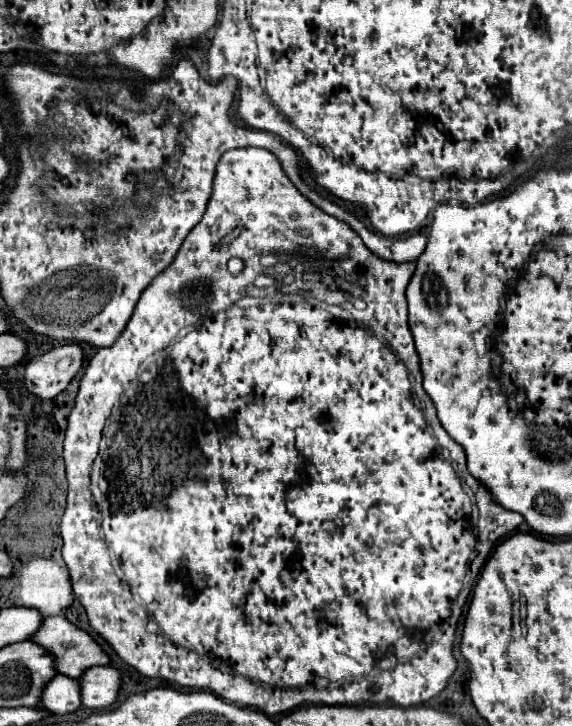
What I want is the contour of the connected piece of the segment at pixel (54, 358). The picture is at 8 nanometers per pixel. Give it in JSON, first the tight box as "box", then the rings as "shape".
{"box":[24,342,82,398],"shape":[[[76,342],[56,346],[26,364],[24,386],[40,398],[54,398],[70,384],[70,380],[82,368],[82,358],[82,346]]]}

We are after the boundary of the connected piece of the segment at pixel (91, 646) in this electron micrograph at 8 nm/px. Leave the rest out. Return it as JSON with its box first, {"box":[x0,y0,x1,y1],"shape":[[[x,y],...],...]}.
{"box":[32,616,110,678],"shape":[[[48,616],[42,622],[40,630],[32,636],[32,640],[36,640],[38,644],[44,644],[44,648],[48,648],[56,656],[56,668],[60,668],[60,674],[66,674],[70,678],[82,676],[92,666],[110,664],[110,656],[102,650],[102,646],[88,632],[80,630],[78,626],[68,622],[64,616]]]}

